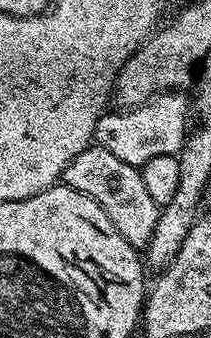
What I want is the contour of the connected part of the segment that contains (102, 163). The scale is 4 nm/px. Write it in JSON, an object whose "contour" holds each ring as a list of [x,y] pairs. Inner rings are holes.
{"contour":[[[88,146],[64,170],[63,185],[74,188],[86,196],[90,196],[110,216],[110,220],[118,228],[118,232],[126,241],[137,248],[147,247],[148,241],[154,236],[154,228],[158,224],[158,216],[162,209],[154,204],[154,199],[142,184],[139,169],[131,166],[117,156],[108,152],[103,146]]]}

